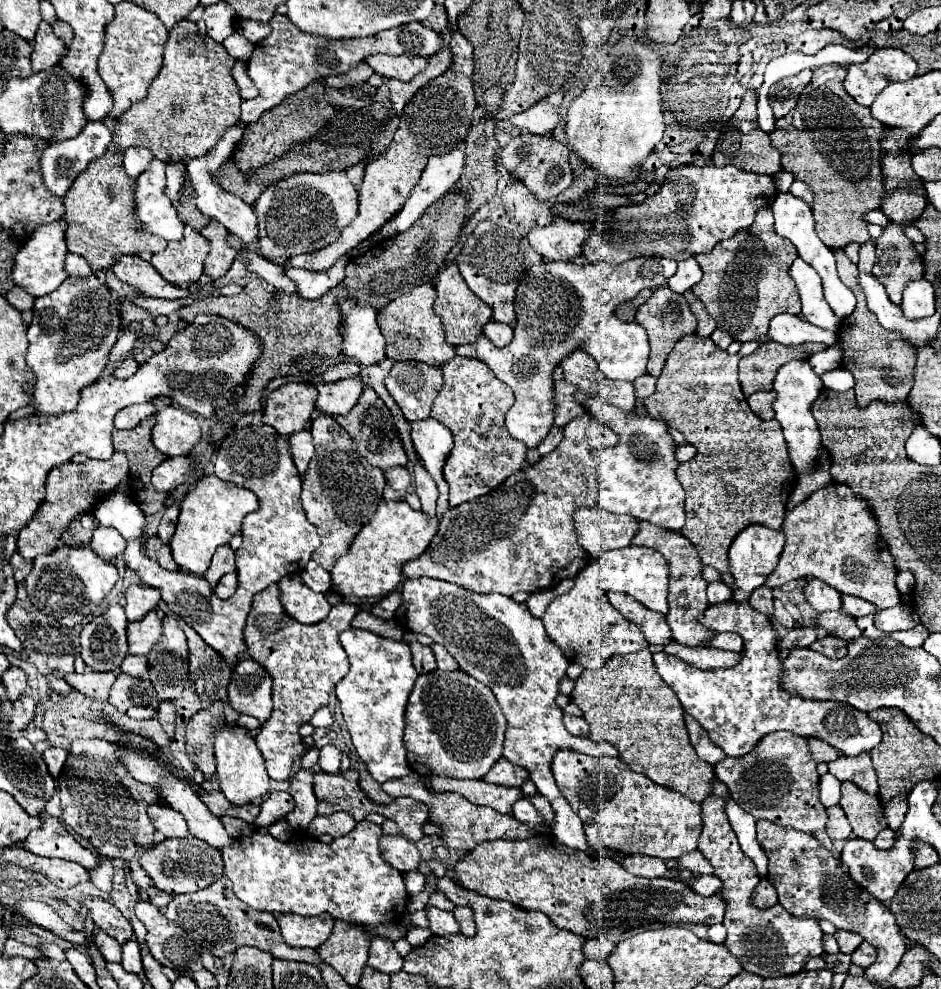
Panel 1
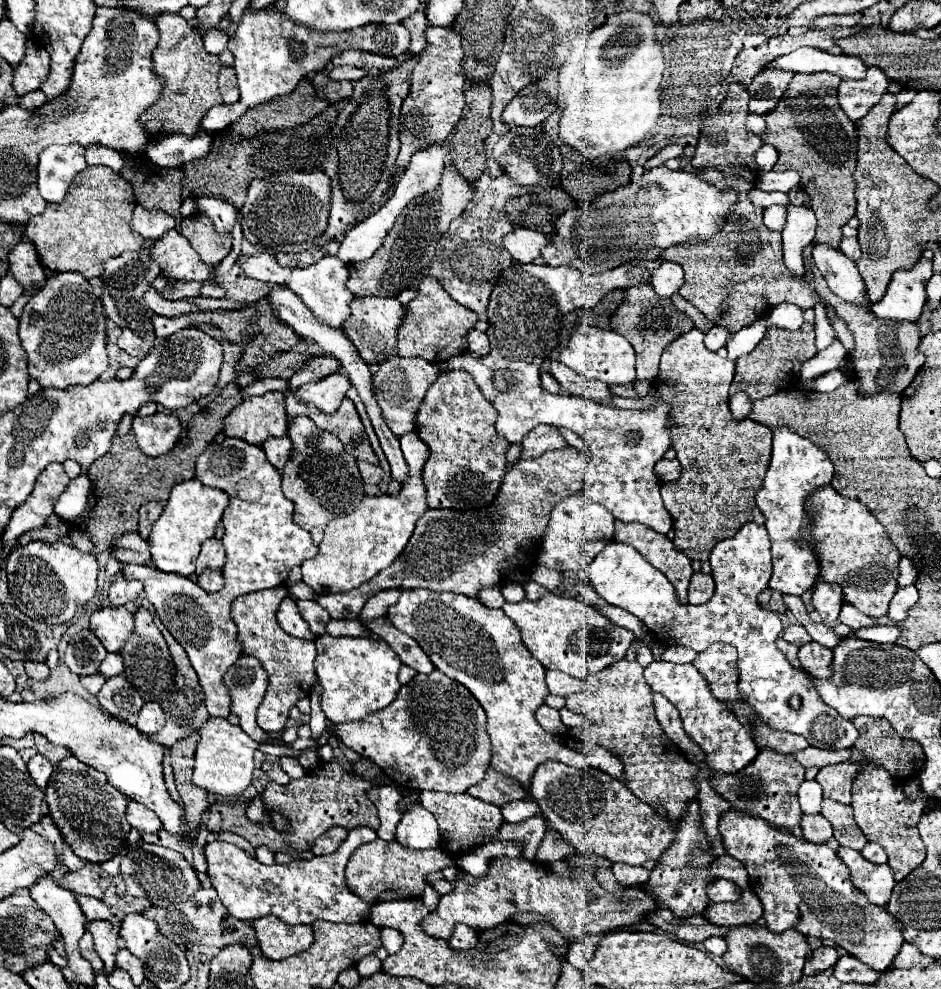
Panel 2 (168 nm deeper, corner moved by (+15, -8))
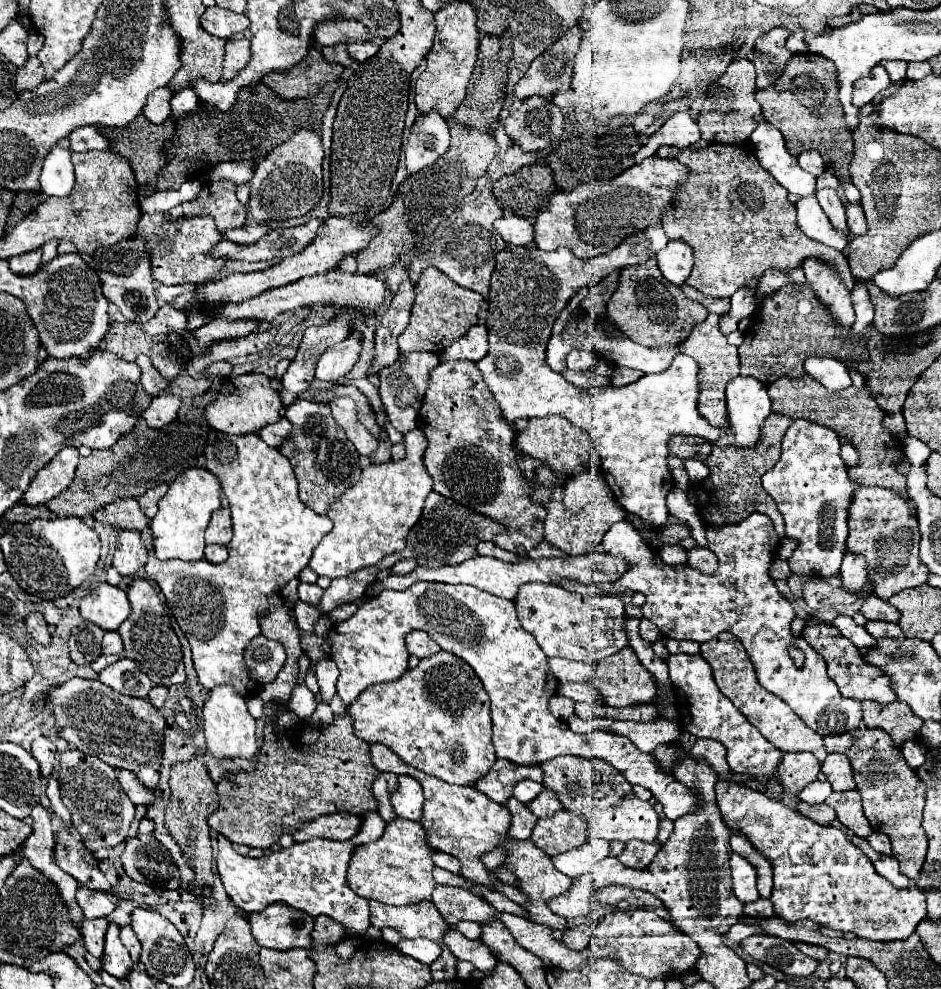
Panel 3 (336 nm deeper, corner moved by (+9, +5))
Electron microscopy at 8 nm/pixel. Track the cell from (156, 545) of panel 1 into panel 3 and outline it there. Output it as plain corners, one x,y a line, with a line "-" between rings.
122,499
106,505
104,509
94,513
96,521
102,521
106,525
118,527
118,529
138,529
138,533
144,533
150,523
148,517
142,513
136,499

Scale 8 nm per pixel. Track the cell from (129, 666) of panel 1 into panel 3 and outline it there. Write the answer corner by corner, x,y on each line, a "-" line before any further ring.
106,631
106,635
104,635
104,643
102,643
102,653
124,657
122,639
120,639
118,633
114,633
114,631

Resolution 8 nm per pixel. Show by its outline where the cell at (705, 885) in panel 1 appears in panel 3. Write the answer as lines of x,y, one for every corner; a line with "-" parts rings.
738,853
730,855
730,867
732,867
734,895
742,903
750,903
750,901
760,899
758,889
756,889
756,871
754,871
754,867
744,857
740,857

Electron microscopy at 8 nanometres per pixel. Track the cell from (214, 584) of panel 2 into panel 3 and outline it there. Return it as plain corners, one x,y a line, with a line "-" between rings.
208,545
206,551
204,551
204,559
206,559
208,563
218,565
218,563
224,563
224,561
228,559
228,551
226,551
226,547
222,547
222,545

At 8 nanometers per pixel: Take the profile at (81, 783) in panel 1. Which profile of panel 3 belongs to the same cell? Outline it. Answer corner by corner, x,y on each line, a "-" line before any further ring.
64,751
60,755
60,773
58,773
62,801
72,813
72,823
82,837
82,843
90,851
102,847
114,847
128,837
130,823
134,819
134,805
120,789
116,769
98,757
84,755
82,751

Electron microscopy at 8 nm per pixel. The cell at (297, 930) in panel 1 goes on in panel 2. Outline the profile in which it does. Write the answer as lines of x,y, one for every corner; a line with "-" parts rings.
264,916
260,920
254,920
252,928
256,932
256,940
262,954
270,960
284,960
288,956
300,954
308,950
314,942
312,926
290,926
276,916

